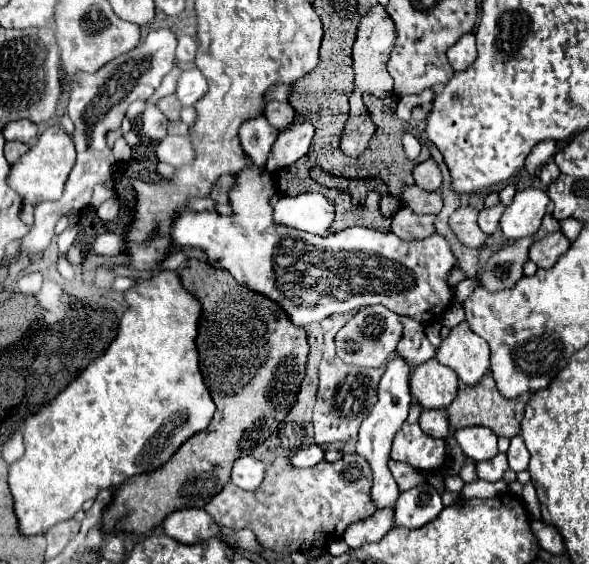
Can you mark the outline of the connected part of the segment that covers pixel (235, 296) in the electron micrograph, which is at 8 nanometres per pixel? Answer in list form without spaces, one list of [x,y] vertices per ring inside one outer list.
[[[188,259],[186,267],[180,271],[180,279],[184,289],[202,303],[196,347],[200,355],[200,371],[216,403],[216,413],[212,417],[212,423],[204,431],[188,439],[188,443],[184,443],[164,467],[152,473],[134,475],[114,489],[114,501],[108,505],[102,517],[106,533],[116,533],[116,529],[122,529],[126,533],[140,535],[154,529],[160,521],[164,521],[168,513],[176,509],[204,507],[216,493],[224,489],[224,485],[230,483],[232,463],[242,455],[250,455],[252,449],[268,439],[280,425],[280,421],[288,415],[288,411],[296,403],[300,383],[306,375],[310,349],[308,333],[304,327],[294,325],[278,303],[272,303],[272,299],[264,295],[256,295],[256,291],[252,291],[250,287],[236,283],[236,279],[232,279],[228,271],[214,271],[206,261],[200,259]]]

